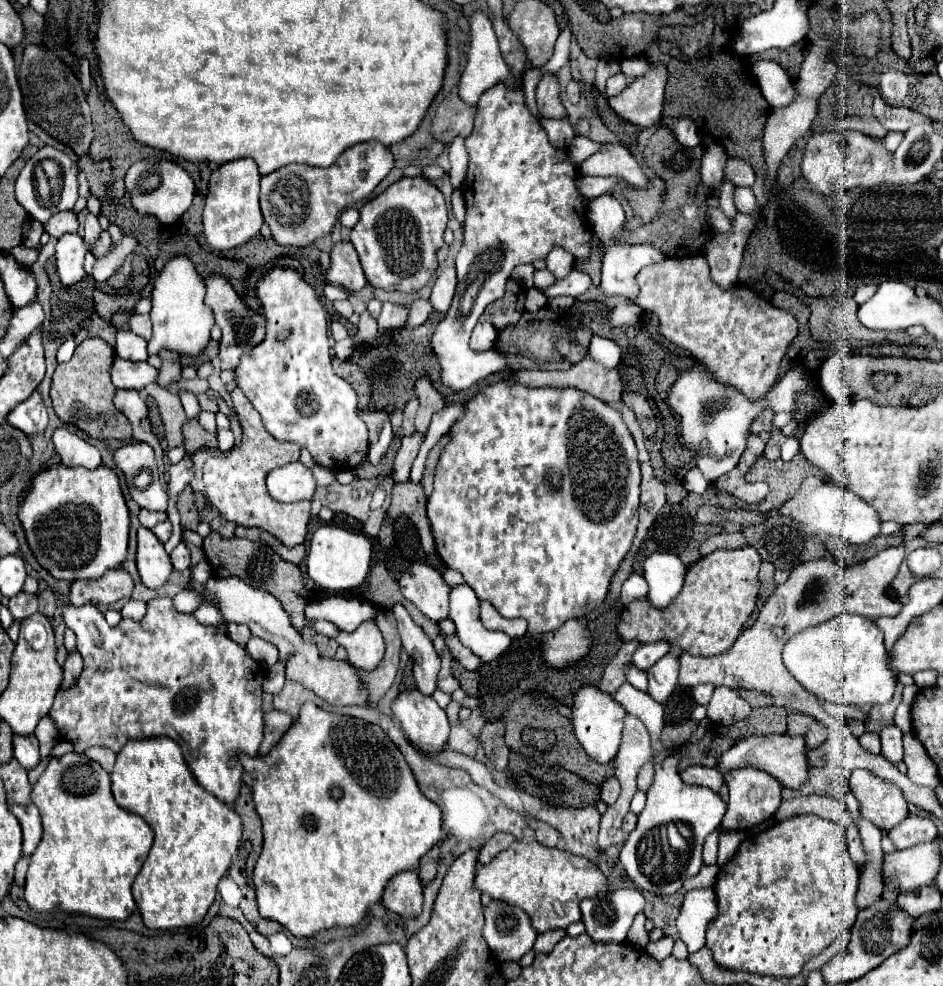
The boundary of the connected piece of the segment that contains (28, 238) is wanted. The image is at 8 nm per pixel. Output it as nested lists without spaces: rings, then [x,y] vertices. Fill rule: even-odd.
[[[28,220],[24,224],[24,246],[28,248],[36,248],[42,236],[42,224],[36,220]]]

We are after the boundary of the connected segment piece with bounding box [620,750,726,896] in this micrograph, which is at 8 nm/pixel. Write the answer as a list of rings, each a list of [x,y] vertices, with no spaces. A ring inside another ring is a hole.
[[[664,750],[654,758],[654,784],[646,792],[646,808],[638,816],[636,828],[626,838],[620,850],[620,862],[624,864],[630,880],[646,892],[664,896],[682,888],[684,880],[698,874],[702,868],[702,844],[710,832],[720,828],[726,804],[722,798],[708,790],[684,784],[676,770],[680,754]],[[668,824],[678,824],[678,836],[668,834]]]

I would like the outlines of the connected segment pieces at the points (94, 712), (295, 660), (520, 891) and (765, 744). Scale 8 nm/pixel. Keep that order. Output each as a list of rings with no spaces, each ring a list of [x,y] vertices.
[[[172,598],[150,600],[144,620],[134,622],[122,618],[114,628],[106,624],[104,614],[96,606],[86,604],[74,608],[72,604],[66,604],[64,622],[76,634],[76,648],[84,660],[84,668],[72,688],[60,688],[56,692],[50,718],[54,720],[60,738],[72,742],[74,752],[78,754],[84,754],[92,746],[104,746],[112,752],[120,752],[122,746],[134,738],[174,738],[174,742],[182,748],[184,760],[196,782],[218,800],[232,804],[242,784],[238,752],[256,756],[262,742],[264,718],[260,684],[264,680],[264,666],[214,626],[200,624],[194,614],[178,612]]]
[[[210,578],[206,584],[208,592],[220,600],[220,610],[226,618],[226,622],[238,622],[246,624],[254,636],[260,636],[272,644],[278,646],[280,650],[280,660],[288,660],[286,666],[286,678],[304,684],[312,692],[316,692],[322,700],[334,706],[370,706],[368,704],[368,690],[358,676],[358,672],[340,660],[330,660],[330,658],[320,658],[316,646],[304,636],[300,636],[280,602],[266,590],[252,588],[244,584],[240,578]]]
[[[514,842],[502,850],[490,864],[476,874],[476,888],[488,892],[490,898],[506,900],[526,910],[538,932],[568,928],[580,920],[580,902],[598,892],[608,890],[608,878],[584,856],[570,854],[560,848],[548,848],[540,842]]]
[[[768,734],[768,736],[750,736],[732,746],[718,764],[722,770],[754,766],[772,774],[786,788],[800,788],[808,780],[808,758],[806,758],[806,740],[804,736],[790,734]]]

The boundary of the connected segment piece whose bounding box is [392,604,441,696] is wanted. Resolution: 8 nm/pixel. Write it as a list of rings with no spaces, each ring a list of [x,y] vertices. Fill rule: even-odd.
[[[396,604],[392,608],[398,630],[402,636],[402,648],[408,652],[408,656],[414,662],[414,678],[416,688],[426,696],[432,696],[436,690],[436,682],[441,667],[441,659],[436,652],[432,640],[414,624],[410,614],[406,614],[406,608],[402,604]]]

